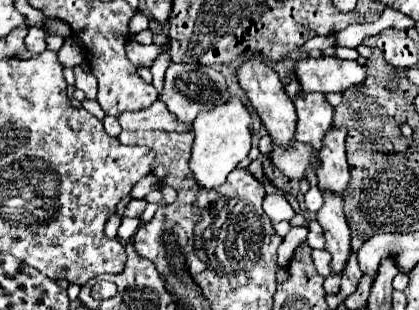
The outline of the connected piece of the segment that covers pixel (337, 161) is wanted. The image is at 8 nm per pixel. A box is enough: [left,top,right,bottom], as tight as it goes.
[318,128,350,196]

